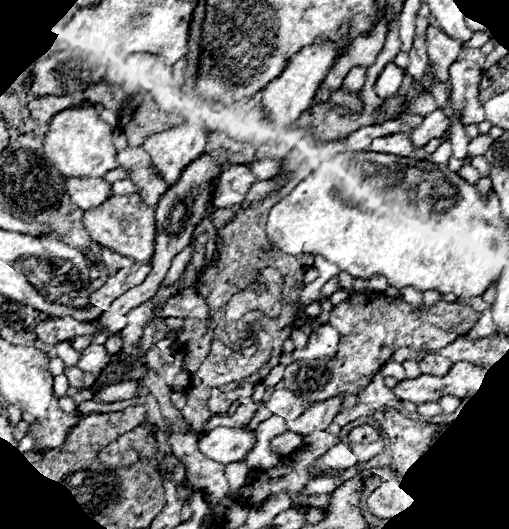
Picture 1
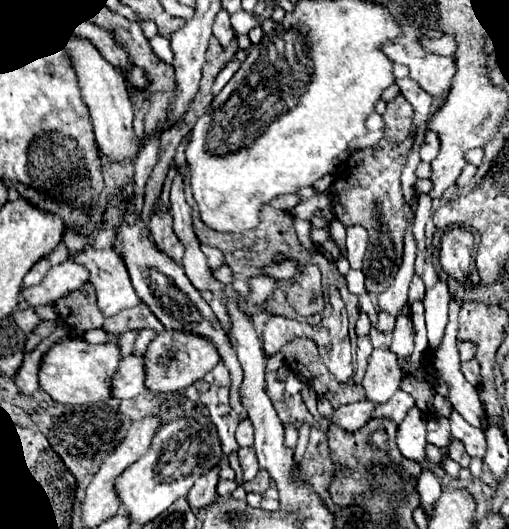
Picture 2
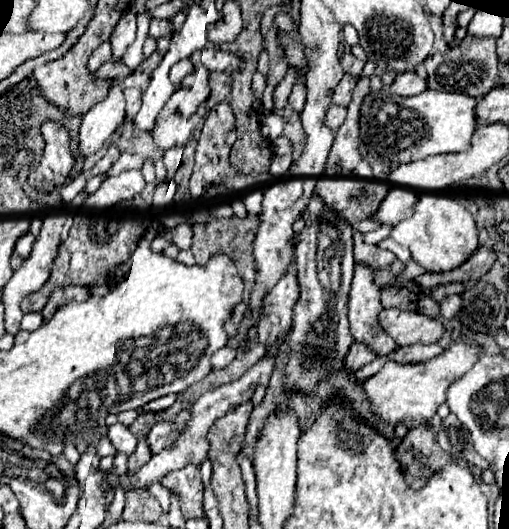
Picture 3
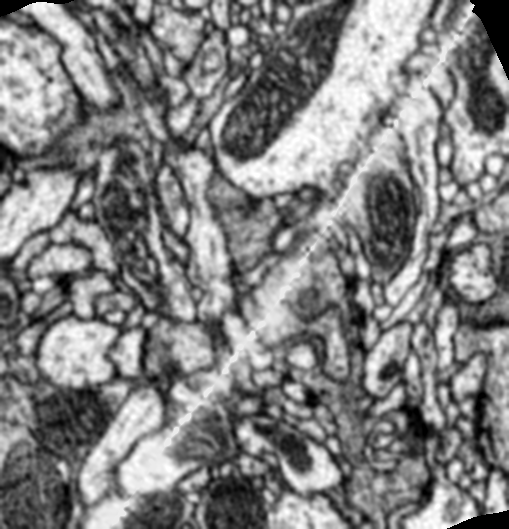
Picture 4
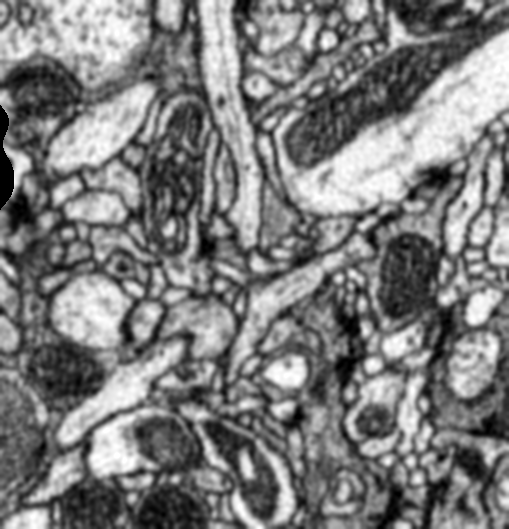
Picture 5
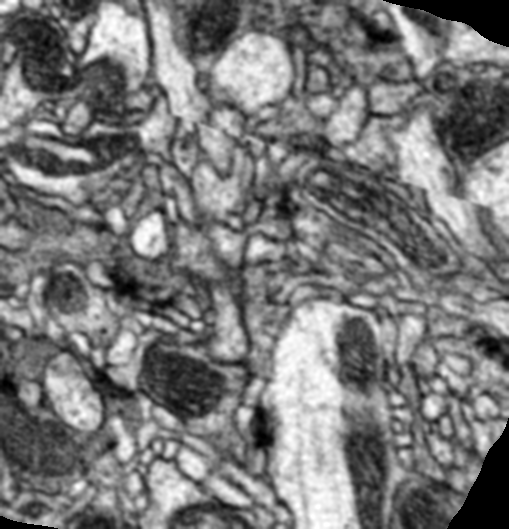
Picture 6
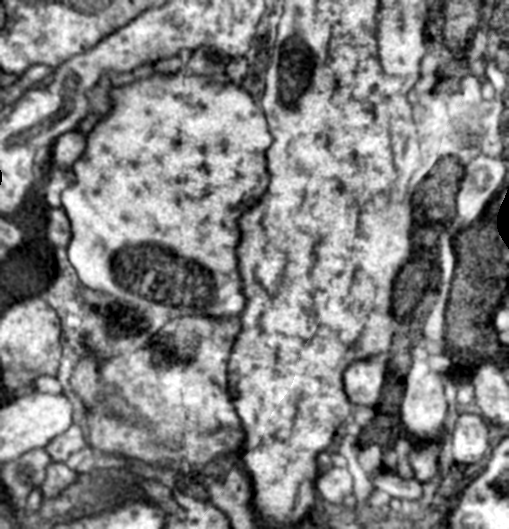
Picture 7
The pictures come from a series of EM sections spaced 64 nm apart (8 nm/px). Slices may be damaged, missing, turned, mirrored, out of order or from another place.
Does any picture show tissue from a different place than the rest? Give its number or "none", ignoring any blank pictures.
7

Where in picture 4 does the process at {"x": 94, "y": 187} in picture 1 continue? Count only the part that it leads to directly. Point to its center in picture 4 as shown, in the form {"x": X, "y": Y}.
{"x": 126, "y": 353}

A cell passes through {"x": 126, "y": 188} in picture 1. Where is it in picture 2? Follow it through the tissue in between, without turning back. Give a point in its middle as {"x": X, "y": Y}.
{"x": 145, "y": 337}

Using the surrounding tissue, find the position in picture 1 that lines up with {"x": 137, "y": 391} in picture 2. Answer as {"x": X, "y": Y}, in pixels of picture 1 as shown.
{"x": 88, "y": 207}

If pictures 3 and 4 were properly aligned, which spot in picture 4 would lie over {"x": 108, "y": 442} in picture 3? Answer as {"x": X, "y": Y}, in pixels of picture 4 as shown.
{"x": 257, "y": 28}

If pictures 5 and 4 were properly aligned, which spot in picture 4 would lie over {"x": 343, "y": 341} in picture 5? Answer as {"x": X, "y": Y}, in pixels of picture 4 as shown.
{"x": 347, "y": 305}

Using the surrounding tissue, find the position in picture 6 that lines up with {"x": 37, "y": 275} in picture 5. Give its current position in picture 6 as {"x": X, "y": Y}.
{"x": 311, "y": 30}

